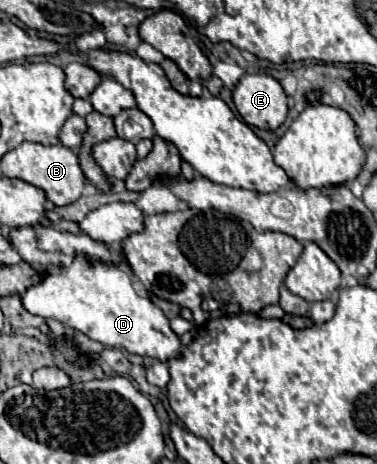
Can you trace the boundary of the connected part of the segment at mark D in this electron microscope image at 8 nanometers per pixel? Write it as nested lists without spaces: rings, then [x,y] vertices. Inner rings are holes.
[[[78,254],[68,268],[48,268],[42,284],[24,292],[22,304],[30,314],[54,318],[68,328],[84,332],[88,338],[110,348],[126,348],[130,354],[150,356],[160,362],[182,356],[182,342],[170,328],[164,312],[148,298],[138,296],[126,270],[98,262],[90,266],[86,256]]]

